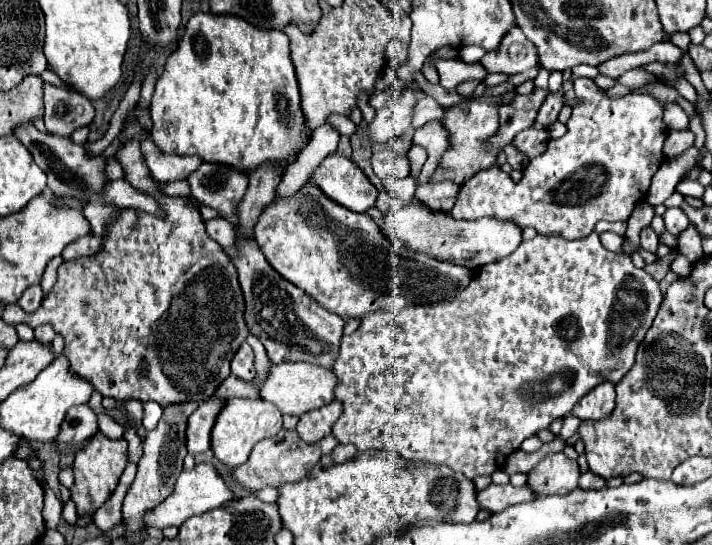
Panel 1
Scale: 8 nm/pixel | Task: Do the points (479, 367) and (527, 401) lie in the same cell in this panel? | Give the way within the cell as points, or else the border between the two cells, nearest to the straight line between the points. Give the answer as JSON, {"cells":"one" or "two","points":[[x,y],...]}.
{"cells":"one","points":[[495,371]]}

